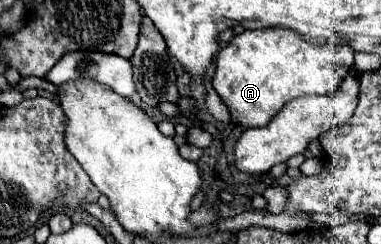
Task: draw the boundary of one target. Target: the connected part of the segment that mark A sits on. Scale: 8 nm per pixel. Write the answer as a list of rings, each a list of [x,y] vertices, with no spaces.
[[[254,29],[236,35],[220,49],[212,87],[228,107],[234,121],[242,127],[264,127],[290,99],[332,93],[334,87],[342,83],[352,63],[354,49],[348,45],[314,47],[290,29]]]

